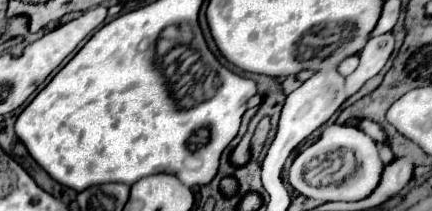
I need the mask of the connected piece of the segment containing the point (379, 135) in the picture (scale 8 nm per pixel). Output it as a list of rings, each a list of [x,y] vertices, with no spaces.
[[[361,124],[359,130],[363,134],[369,134],[377,144],[385,144],[387,142],[387,132],[379,124]]]

